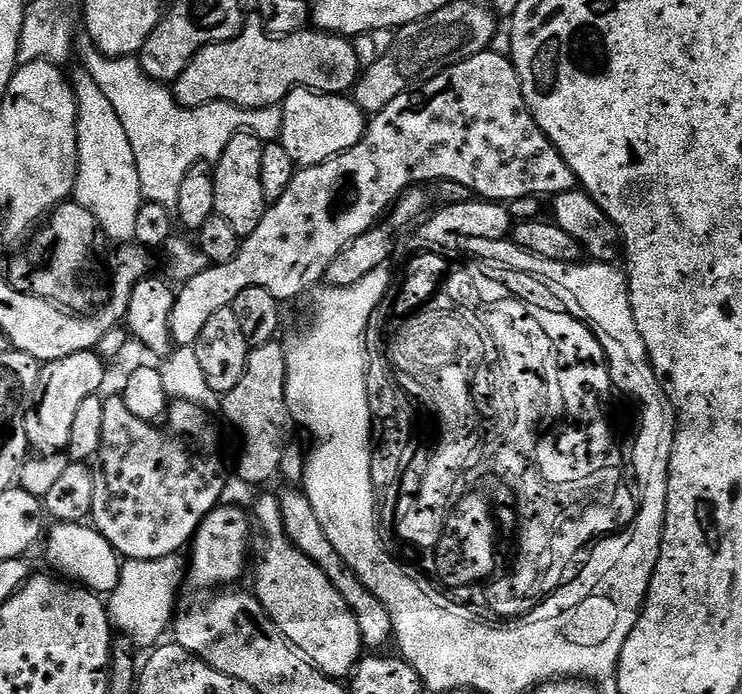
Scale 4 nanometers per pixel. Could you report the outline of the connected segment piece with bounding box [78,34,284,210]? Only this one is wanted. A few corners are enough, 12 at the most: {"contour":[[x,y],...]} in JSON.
{"contour":[[79,37],[122,118],[140,195],[176,209],[182,178],[242,129],[279,141],[283,107],[183,108],[139,59]]}

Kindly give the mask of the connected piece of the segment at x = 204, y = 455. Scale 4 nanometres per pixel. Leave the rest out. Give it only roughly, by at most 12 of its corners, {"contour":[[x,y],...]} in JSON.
{"contour":[[104,400],[90,520],[125,561],[189,547],[230,476],[213,413]]}

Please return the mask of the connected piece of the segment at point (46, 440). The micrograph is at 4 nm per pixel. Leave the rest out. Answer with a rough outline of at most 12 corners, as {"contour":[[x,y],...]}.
{"contour":[[93,350],[41,367],[26,414],[29,449],[67,449],[78,406],[101,391]]}

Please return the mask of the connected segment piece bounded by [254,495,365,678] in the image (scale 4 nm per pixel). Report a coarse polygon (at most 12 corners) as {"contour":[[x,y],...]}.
{"contour":[[275,495],[254,595],[326,675],[351,677],[365,651],[358,618],[288,540]]}

